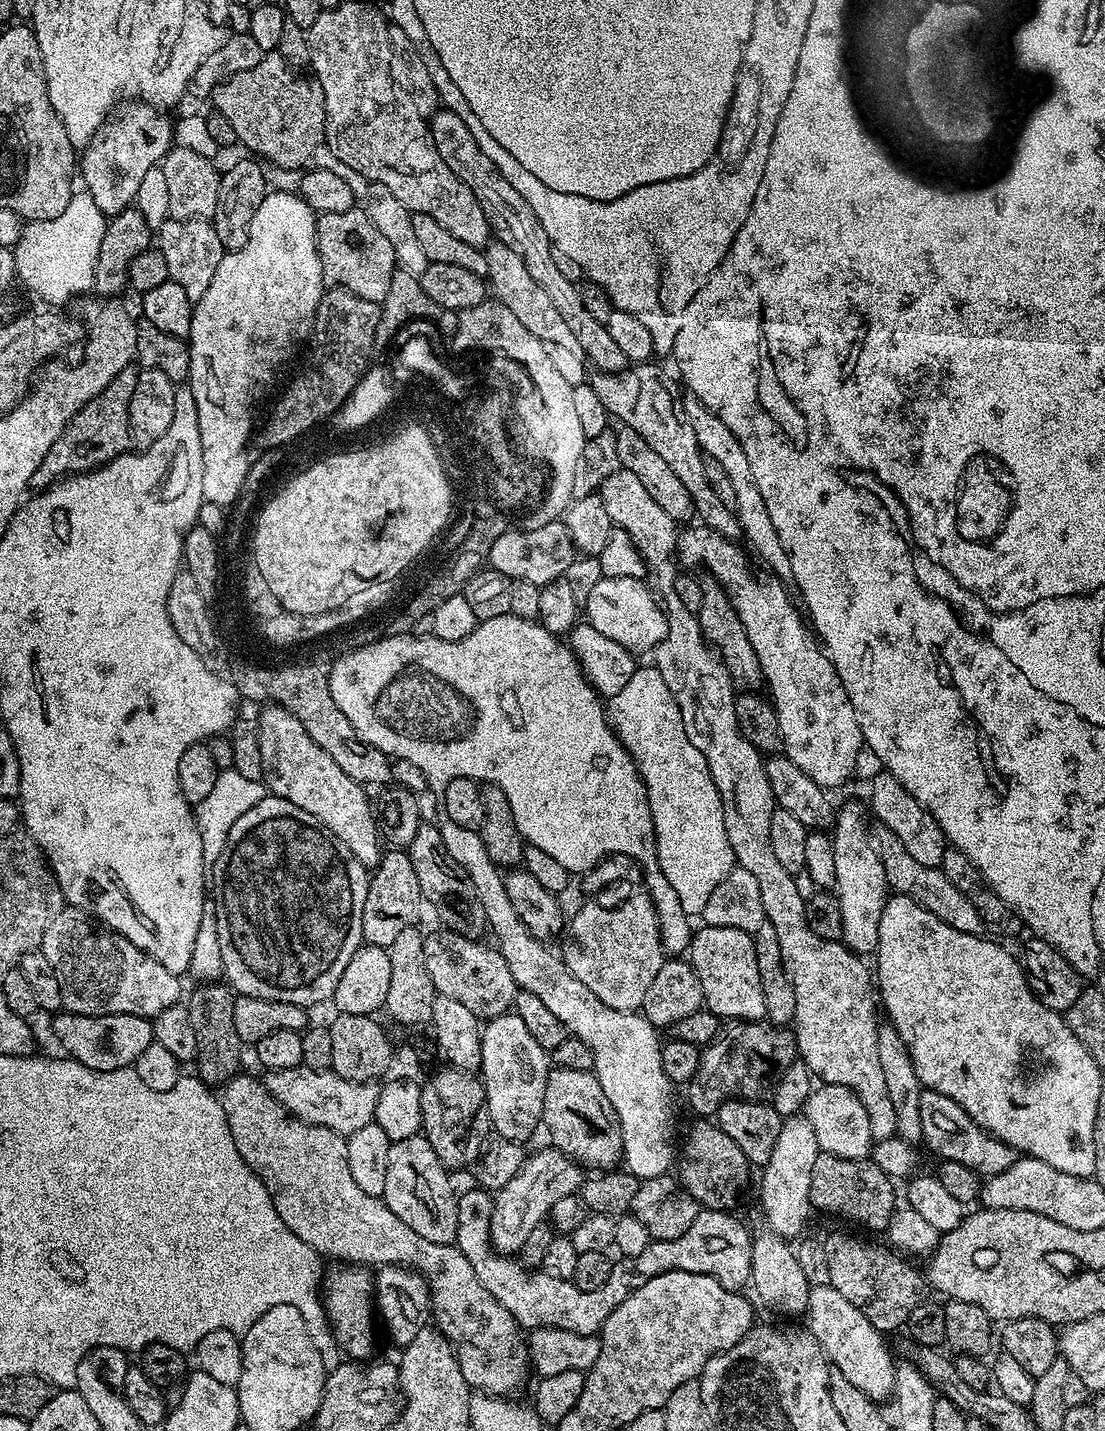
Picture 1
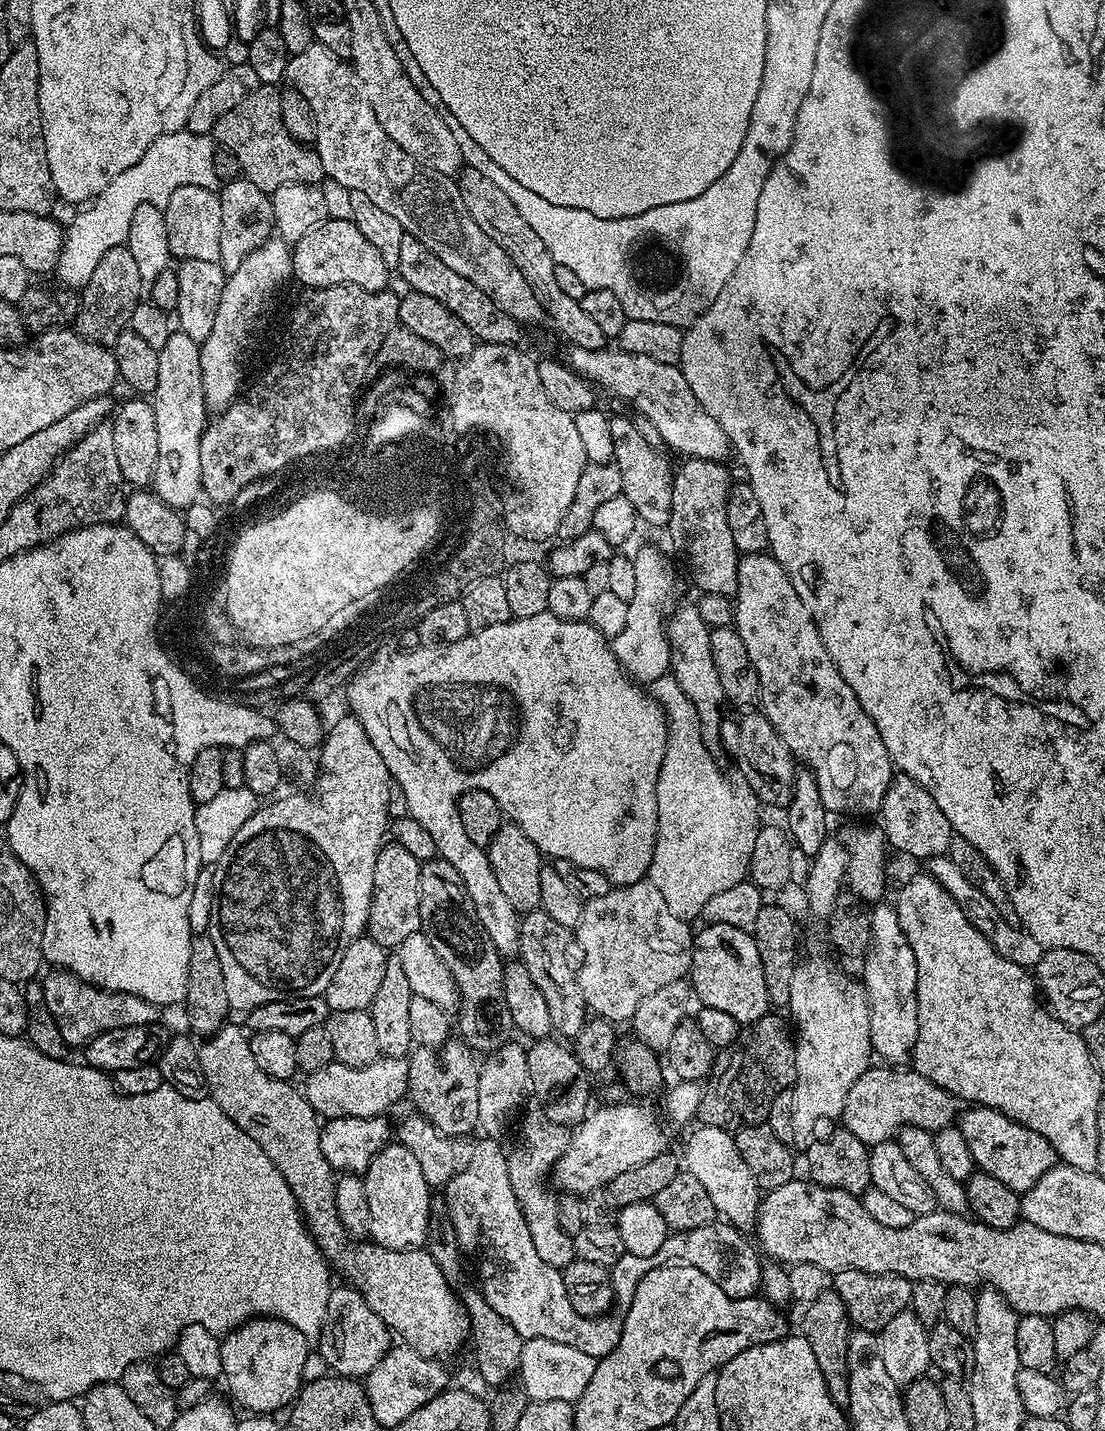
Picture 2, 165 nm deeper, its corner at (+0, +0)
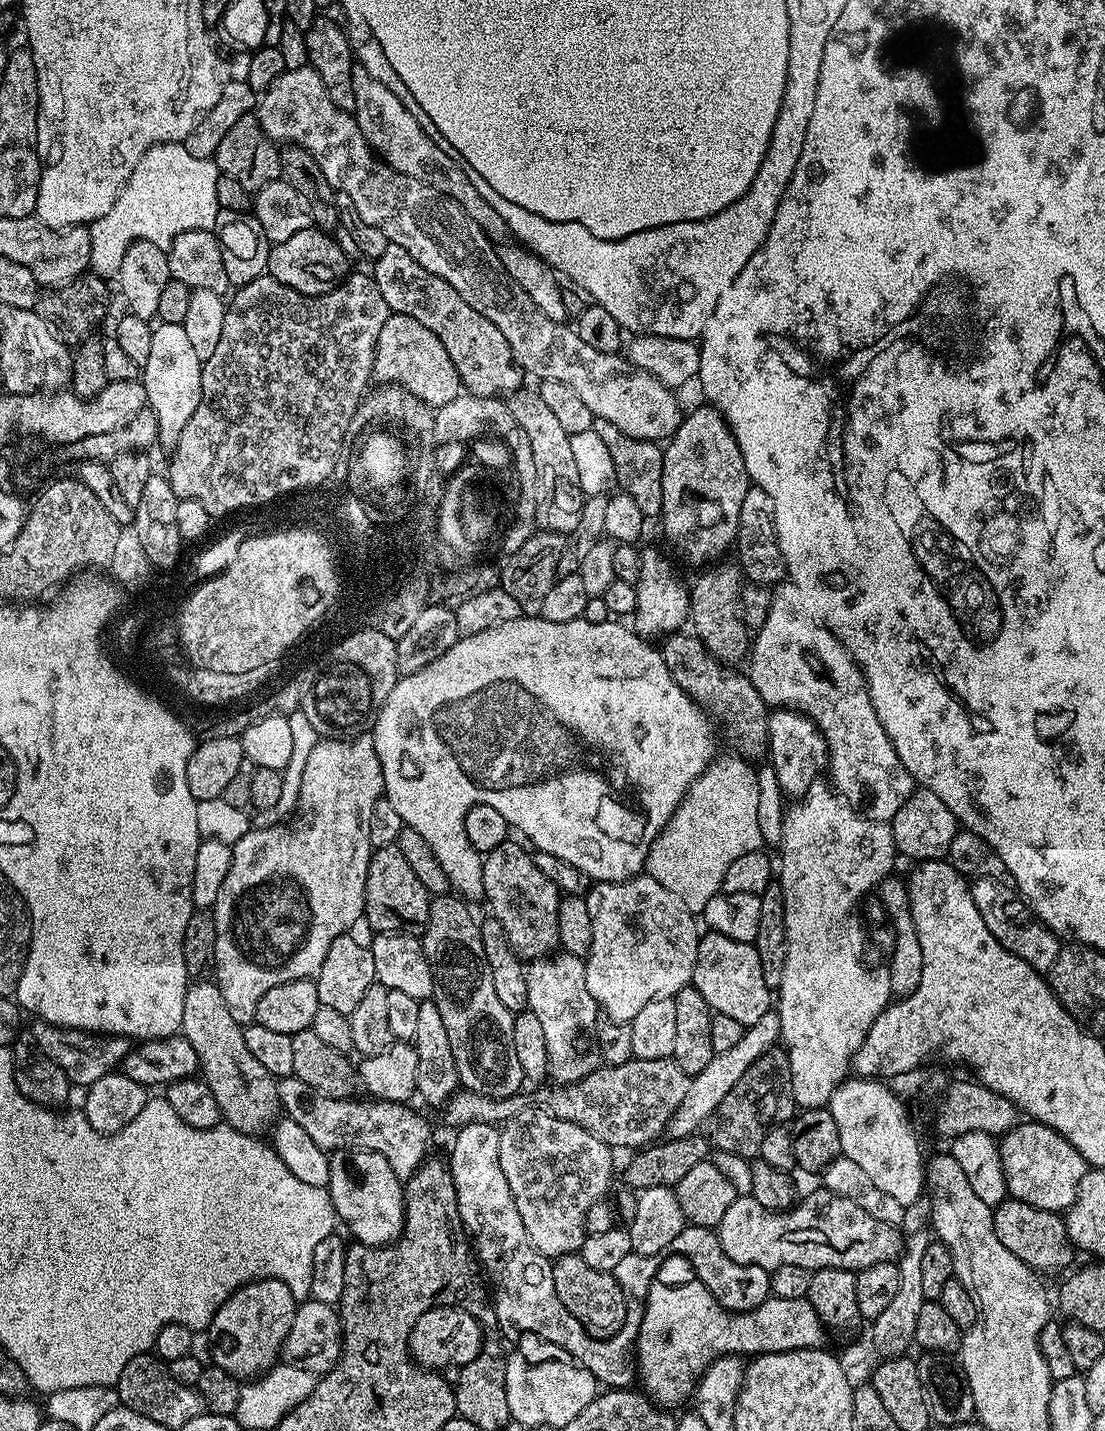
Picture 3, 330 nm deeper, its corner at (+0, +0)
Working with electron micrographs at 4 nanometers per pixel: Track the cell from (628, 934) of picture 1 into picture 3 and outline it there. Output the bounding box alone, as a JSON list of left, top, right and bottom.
[584,874,702,1024]

